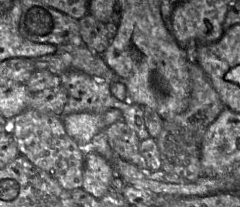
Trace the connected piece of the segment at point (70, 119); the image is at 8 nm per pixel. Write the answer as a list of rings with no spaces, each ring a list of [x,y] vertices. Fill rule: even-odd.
[[[115,108],[103,114],[78,112],[62,117],[66,132],[80,147],[88,145],[95,135],[119,120],[124,120],[122,112]]]

